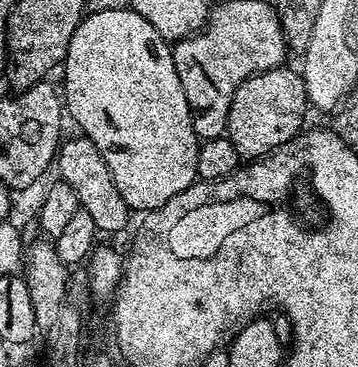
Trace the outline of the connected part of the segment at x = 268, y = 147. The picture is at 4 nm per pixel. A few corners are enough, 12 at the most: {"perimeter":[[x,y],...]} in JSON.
{"perimeter":[[296,68],[257,73],[231,99],[227,135],[265,157],[306,124]]}

